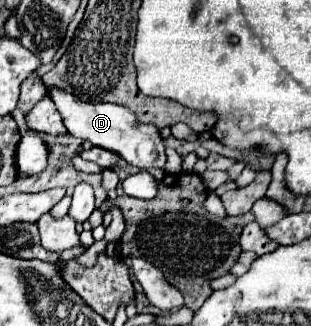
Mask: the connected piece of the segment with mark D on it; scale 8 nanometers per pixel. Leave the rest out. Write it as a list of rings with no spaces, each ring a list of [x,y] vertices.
[[[51,87],[49,97],[57,103],[63,123],[73,137],[83,139],[83,141],[87,139],[93,147],[107,149],[107,151],[119,155],[129,165],[143,169],[143,171],[165,165],[165,147],[163,147],[163,139],[161,139],[157,127],[139,123],[137,115],[133,111],[129,111],[127,107],[121,107],[115,103],[85,103],[55,87]]]

